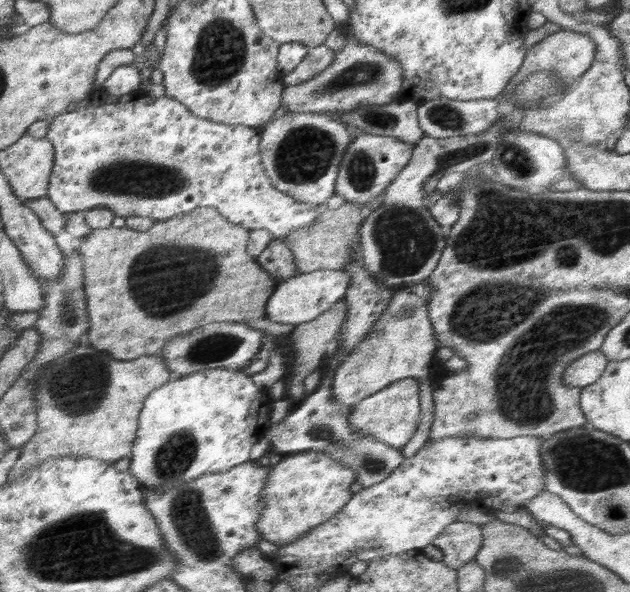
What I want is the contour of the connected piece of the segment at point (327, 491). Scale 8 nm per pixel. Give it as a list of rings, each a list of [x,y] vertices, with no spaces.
[[[319,450],[291,453],[275,459],[269,466],[266,489],[263,490],[266,510],[258,522],[262,537],[281,545],[306,536],[344,509],[352,498],[350,486],[354,480],[354,471]]]

